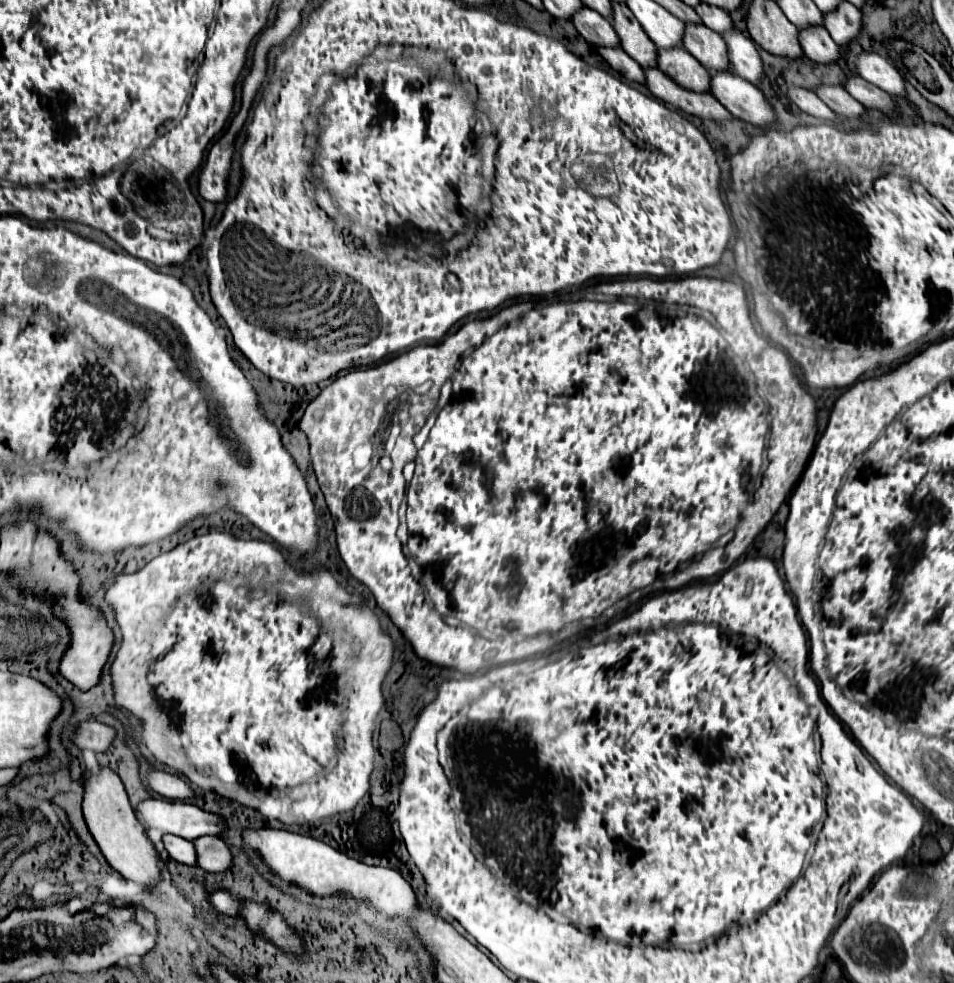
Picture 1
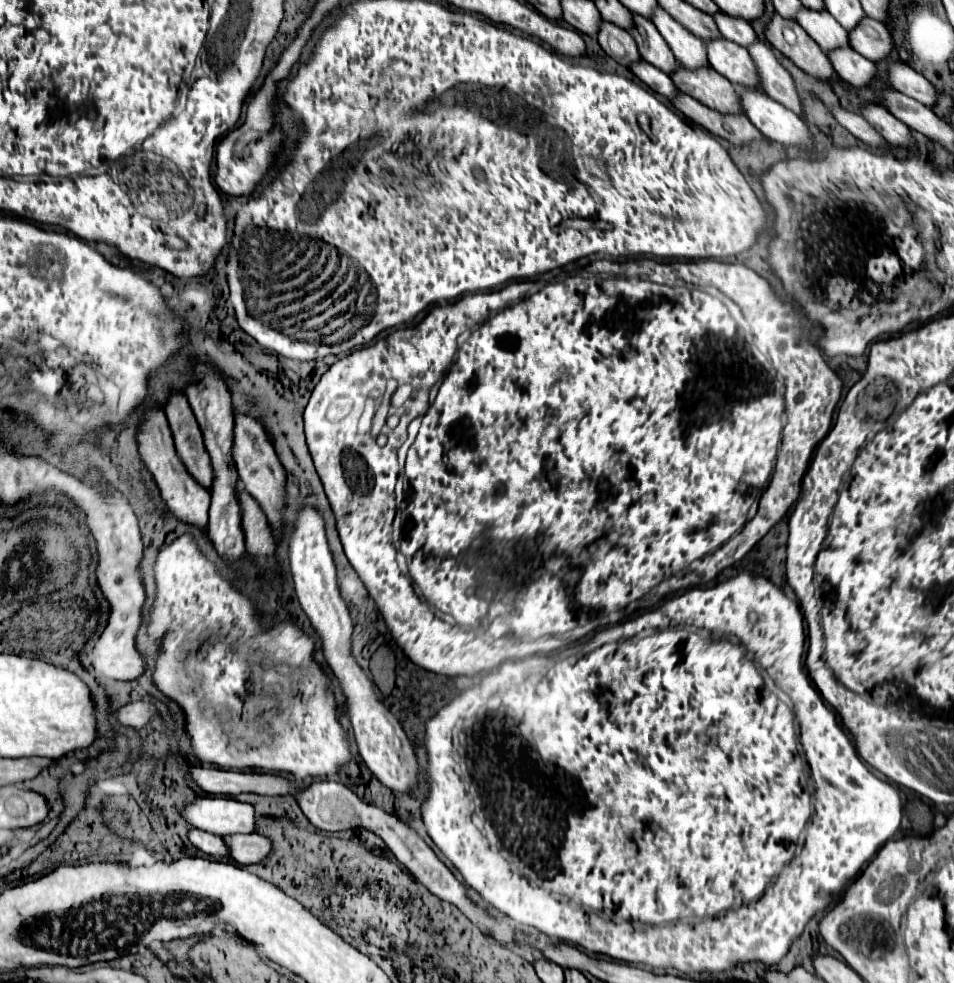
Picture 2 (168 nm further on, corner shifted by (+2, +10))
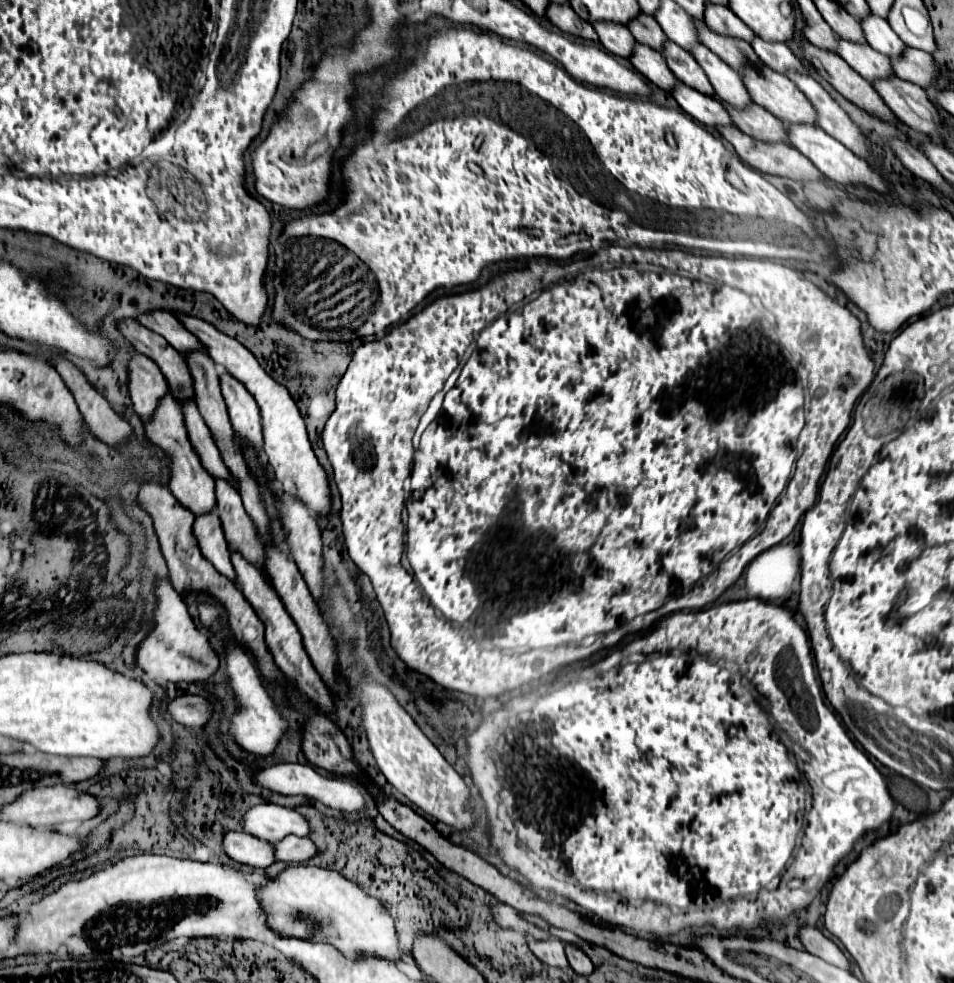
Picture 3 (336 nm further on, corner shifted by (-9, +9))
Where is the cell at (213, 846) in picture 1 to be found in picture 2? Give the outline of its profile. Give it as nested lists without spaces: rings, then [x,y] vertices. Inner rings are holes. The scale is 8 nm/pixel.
[[[234,834],[224,836],[230,846],[230,858],[238,864],[258,864],[272,852],[272,840],[264,834]]]

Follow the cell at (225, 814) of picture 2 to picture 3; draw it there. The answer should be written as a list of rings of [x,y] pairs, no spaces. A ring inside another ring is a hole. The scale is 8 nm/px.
[[[261,803],[251,807],[241,819],[241,831],[267,841],[277,843],[285,835],[299,835],[305,837],[309,833],[309,825],[303,815],[293,809],[275,805],[275,803]]]

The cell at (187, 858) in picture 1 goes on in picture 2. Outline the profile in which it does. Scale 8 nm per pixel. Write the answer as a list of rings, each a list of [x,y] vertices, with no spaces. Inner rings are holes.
[[[196,828],[188,832],[188,838],[198,850],[202,850],[210,856],[228,858],[228,844],[224,842],[224,838],[220,838],[216,834],[210,834],[210,832],[204,832],[204,830],[196,830]]]

